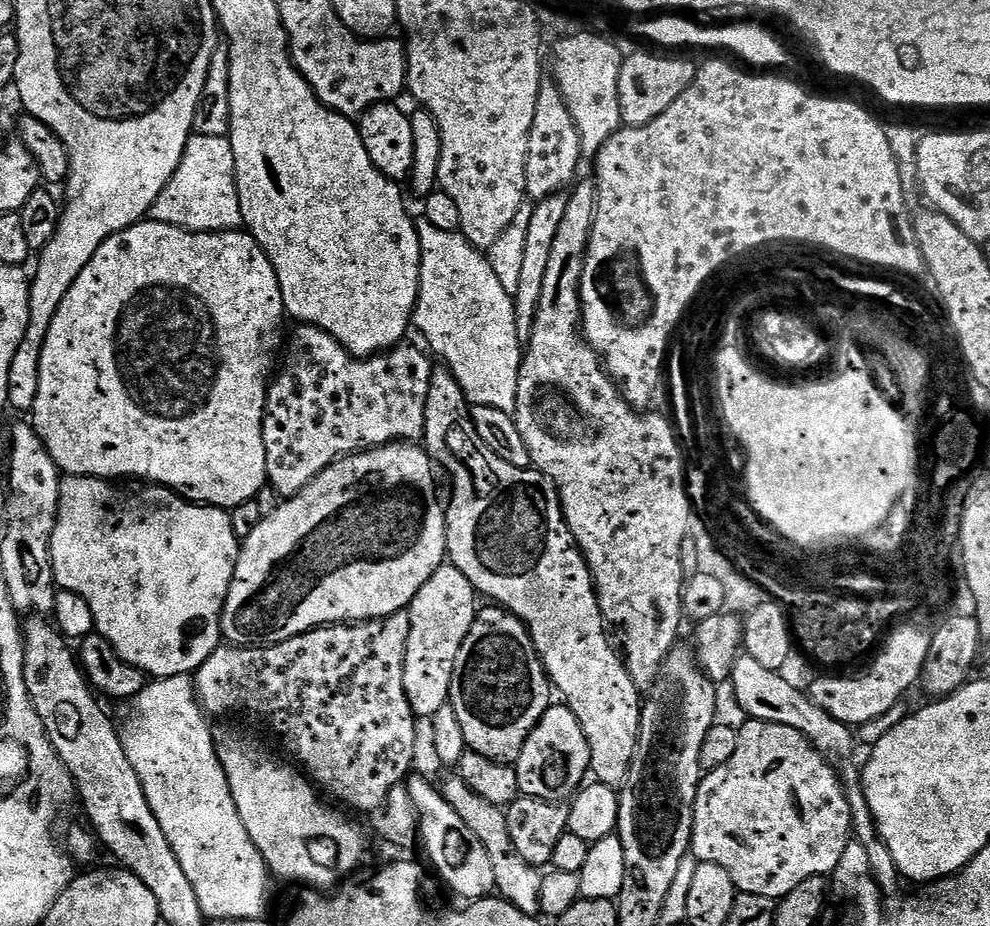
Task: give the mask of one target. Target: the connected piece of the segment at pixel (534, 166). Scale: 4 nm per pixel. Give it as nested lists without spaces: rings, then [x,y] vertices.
[[[552,82],[541,83],[534,109],[534,123],[530,126],[530,146],[526,150],[527,199],[537,202],[567,189],[577,179],[580,160],[580,131],[566,102],[560,97],[559,88]]]

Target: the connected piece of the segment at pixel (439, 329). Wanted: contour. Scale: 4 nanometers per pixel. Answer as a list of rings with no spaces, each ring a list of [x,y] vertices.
[[[420,218],[416,220],[416,233],[420,239],[420,289],[416,299],[416,310],[414,313],[415,331],[420,331],[424,335],[423,343],[430,349],[433,357],[441,356],[443,363],[452,371],[458,386],[466,394],[469,405],[472,406],[494,406],[494,410],[502,410],[509,414],[515,413],[518,402],[518,374],[520,373],[520,361],[522,359],[522,343],[519,340],[518,330],[515,328],[515,306],[513,304],[513,293],[507,292],[502,287],[502,282],[498,282],[494,270],[490,267],[487,255],[481,249],[474,247],[459,232],[447,232],[438,230],[438,226],[430,226],[430,222]]]

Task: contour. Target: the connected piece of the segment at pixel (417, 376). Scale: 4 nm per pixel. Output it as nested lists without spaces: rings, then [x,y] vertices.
[[[296,326],[292,337],[289,340],[287,337],[282,363],[268,385],[268,405],[264,407],[268,484],[280,498],[298,494],[341,456],[381,448],[383,444],[416,442],[423,437],[426,398],[430,394],[434,364],[423,347],[415,348],[408,343],[401,342],[389,351],[361,358],[351,356],[334,337],[321,328]]]

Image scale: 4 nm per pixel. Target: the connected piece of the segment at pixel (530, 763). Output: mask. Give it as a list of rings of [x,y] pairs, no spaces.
[[[550,706],[546,710],[546,714],[540,719],[530,738],[526,738],[522,746],[522,754],[516,759],[514,767],[518,774],[518,786],[523,795],[532,796],[536,800],[564,802],[575,796],[585,783],[590,772],[590,750],[586,742],[586,734],[582,734],[582,726],[578,726],[578,718],[574,718],[574,714],[566,706],[556,707]]]

